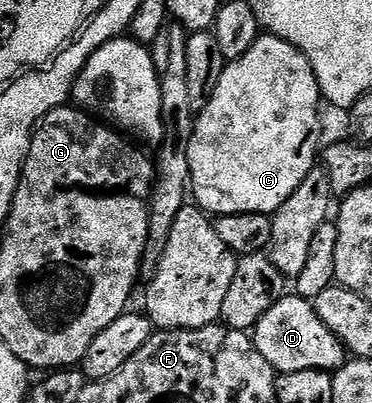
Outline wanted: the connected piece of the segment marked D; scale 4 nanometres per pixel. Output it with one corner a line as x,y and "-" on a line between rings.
297,293
284,294
269,313
265,313
253,328
257,353
273,365
277,373
301,373
302,371
325,371
334,373
347,362
349,352
343,342
321,321
310,299
302,299

